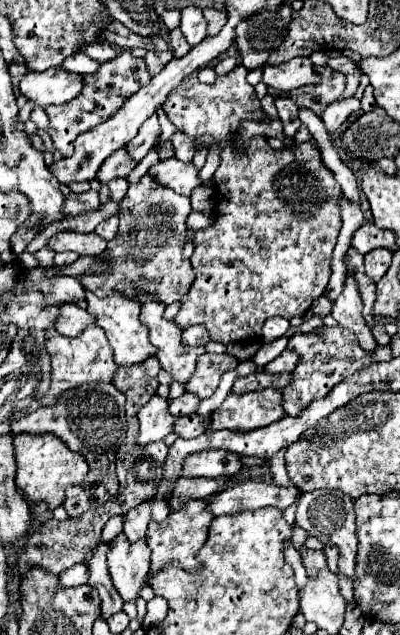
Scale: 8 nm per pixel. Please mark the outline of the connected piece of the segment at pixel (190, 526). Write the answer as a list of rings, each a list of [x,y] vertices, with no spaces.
[[[188,501],[184,505],[184,509],[172,511],[164,521],[150,523],[150,529],[148,529],[148,545],[152,549],[150,575],[156,575],[162,569],[162,565],[170,559],[180,561],[186,571],[196,573],[200,569],[200,565],[196,561],[196,553],[206,543],[208,527],[210,527],[210,521],[214,519],[214,515],[210,511],[206,511],[206,505],[208,505],[208,501]]]

